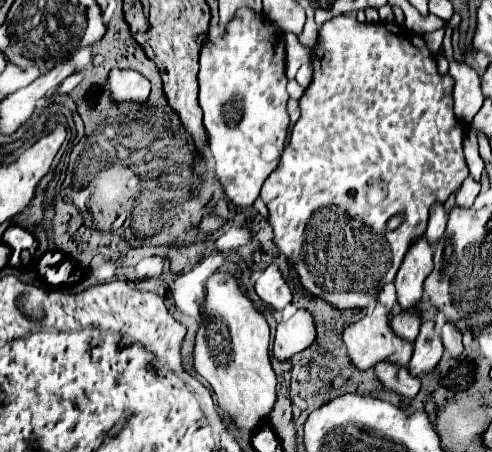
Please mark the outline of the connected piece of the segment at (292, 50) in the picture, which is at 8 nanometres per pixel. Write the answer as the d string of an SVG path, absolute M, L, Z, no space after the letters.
M285 34L285 44L287 44L287 78L295 78L297 70L301 64L309 62L311 50L305 48L295 34Z

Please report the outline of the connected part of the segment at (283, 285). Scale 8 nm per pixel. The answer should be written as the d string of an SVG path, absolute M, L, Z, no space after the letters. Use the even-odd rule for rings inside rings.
M269 264L255 282L255 290L263 302L267 302L273 310L283 310L291 302L291 290L277 268L277 264Z

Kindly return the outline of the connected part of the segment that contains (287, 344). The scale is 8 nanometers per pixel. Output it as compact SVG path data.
M305 308L297 310L297 314L277 326L273 354L279 360L289 360L293 354L305 350L315 340L315 322L313 314Z

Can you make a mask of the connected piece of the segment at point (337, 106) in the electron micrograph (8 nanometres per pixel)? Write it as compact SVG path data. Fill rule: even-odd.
M335 16L327 24L319 28L319 40L313 48L313 80L305 92L305 96L299 100L301 106L301 118L293 126L287 148L283 150L281 162L277 170L271 172L271 176L265 180L261 188L261 198L267 204L269 210L269 222L275 230L275 246L295 264L301 284L307 292L323 298L331 306L343 310L343 308L367 308L377 300L377 294L385 282L395 280L395 274L405 258L407 248L415 238L419 238L427 228L427 218L433 202L445 202L459 184L467 178L467 162L463 156L463 124L453 114L453 78L449 74L441 76L437 72L435 56L425 46L423 38L395 22L383 22L383 24L367 24L357 22L355 16ZM401 214L401 226L387 232L387 222L391 216Z

